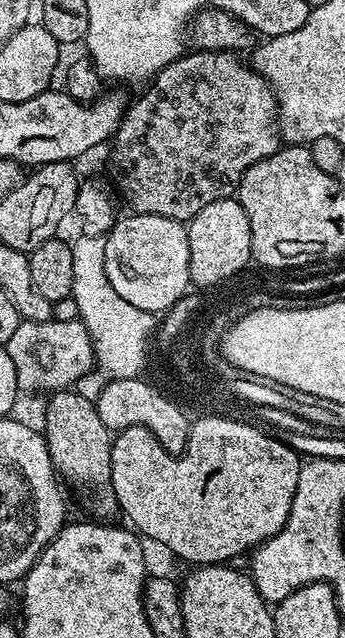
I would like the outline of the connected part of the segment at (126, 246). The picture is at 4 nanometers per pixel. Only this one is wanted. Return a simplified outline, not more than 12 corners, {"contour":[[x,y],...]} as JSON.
{"contour":[[121,215],[103,237],[106,277],[162,314],[192,284],[187,227]]}

